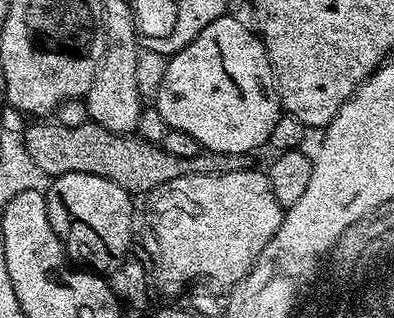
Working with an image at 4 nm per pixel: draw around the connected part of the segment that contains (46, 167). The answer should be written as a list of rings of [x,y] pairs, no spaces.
[[[33,122],[24,129],[23,139],[27,154],[35,166],[43,170],[46,177],[63,174],[95,174],[115,182],[124,192],[148,194],[153,189],[184,176],[218,176],[221,172],[250,171],[250,157],[246,154],[223,154],[203,150],[191,158],[179,158],[167,154],[167,150],[156,143],[140,140],[140,135],[112,132],[103,126],[86,122],[79,126],[67,126],[60,122]]]

